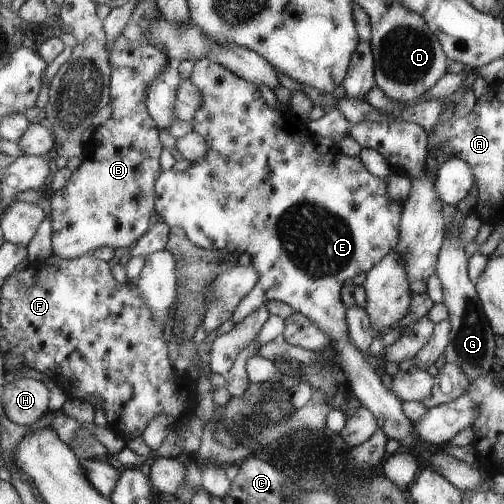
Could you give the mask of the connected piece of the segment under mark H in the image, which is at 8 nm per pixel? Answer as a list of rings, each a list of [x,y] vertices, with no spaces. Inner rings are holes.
[[[20,378],[3,387],[5,412],[13,422],[31,426],[49,412],[51,392],[43,382]]]

